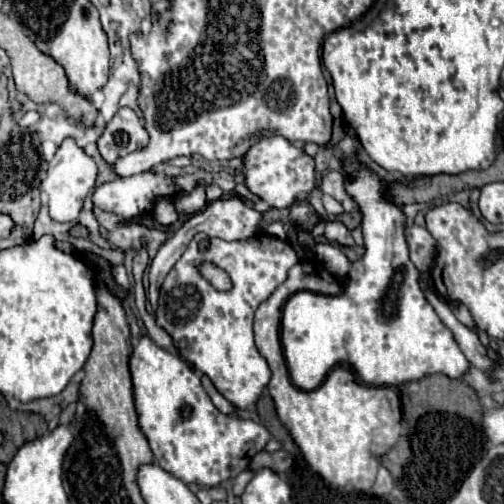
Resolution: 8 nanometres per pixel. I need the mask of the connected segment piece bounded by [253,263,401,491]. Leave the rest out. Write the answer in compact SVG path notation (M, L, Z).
M297 263L289 271L285 283L281 283L273 295L259 305L254 315L253 331L255 345L273 371L267 389L275 401L279 419L289 429L293 441L299 445L313 471L339 489L367 491L375 481L377 469L381 467L379 459L389 453L401 437L401 401L397 391L389 387L359 383L347 365L337 365L325 377L323 385L313 391L303 391L291 383L279 343L279 321L287 297L303 289L323 295L341 293L339 281L321 263Z

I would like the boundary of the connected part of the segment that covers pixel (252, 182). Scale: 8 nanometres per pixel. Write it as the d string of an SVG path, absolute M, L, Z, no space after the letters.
M281 135L261 137L255 145L251 145L251 149L243 155L243 175L247 189L277 209L291 207L301 193L309 193L317 187L315 159Z

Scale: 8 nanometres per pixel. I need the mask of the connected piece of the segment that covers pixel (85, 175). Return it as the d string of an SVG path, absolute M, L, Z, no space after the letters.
M65 139L61 143L61 147L57 149L55 157L49 163L47 169L47 177L41 181L41 189L47 195L47 207L49 207L49 215L53 221L75 221L85 197L93 191L95 187L95 179L97 179L97 163L93 157L89 157L77 143L75 139Z

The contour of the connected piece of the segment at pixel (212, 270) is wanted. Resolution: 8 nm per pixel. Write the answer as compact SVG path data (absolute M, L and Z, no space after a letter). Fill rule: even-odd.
M205 263L205 265L201 265L201 267L199 267L199 271L201 271L201 275L203 275L205 279L209 279L209 281L213 283L213 287L215 287L215 289L221 289L221 291L231 289L231 281L229 281L227 273L225 273L225 271L221 271L219 267Z

